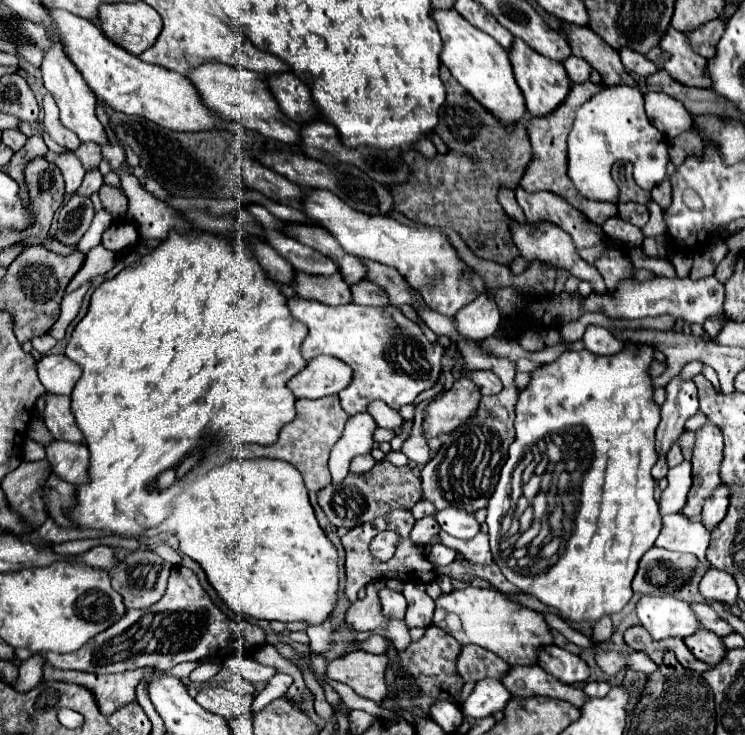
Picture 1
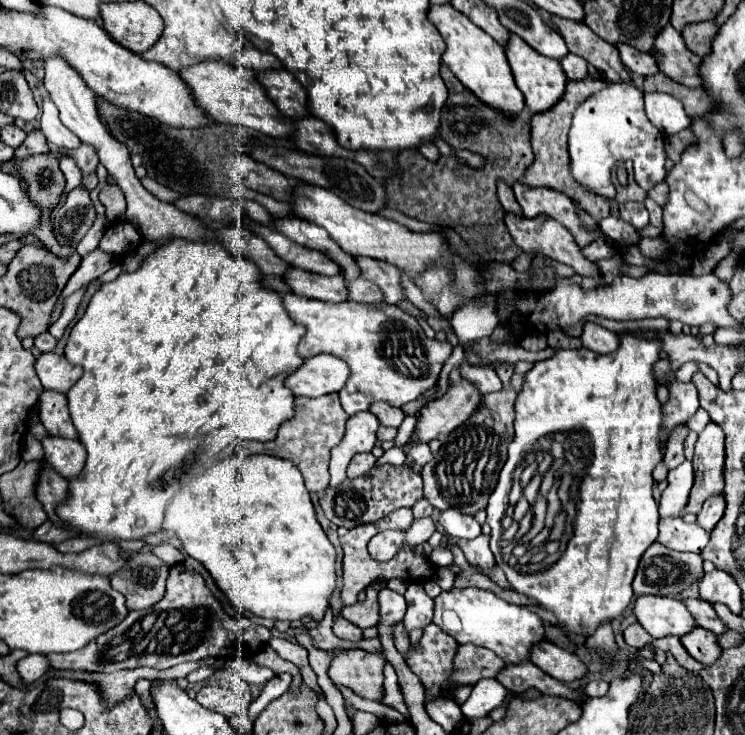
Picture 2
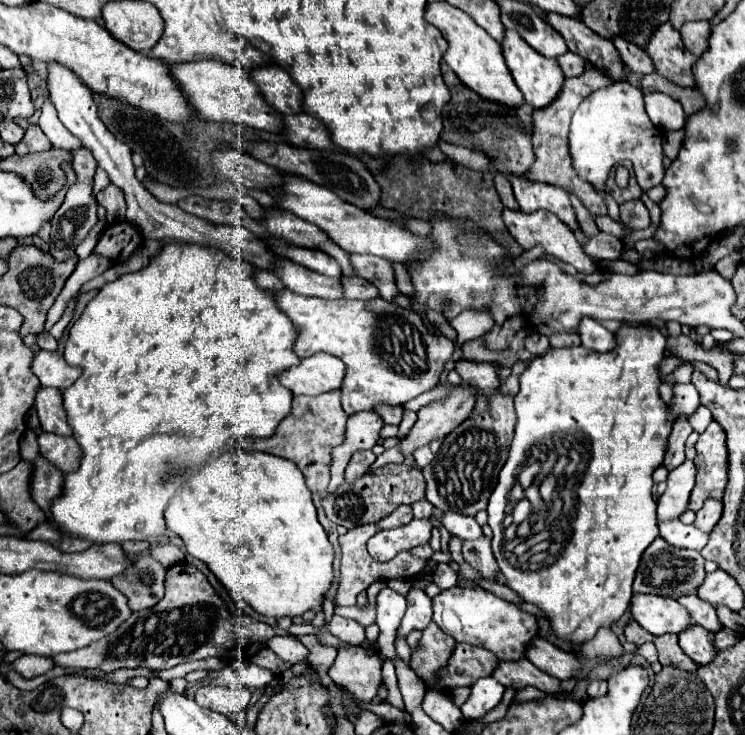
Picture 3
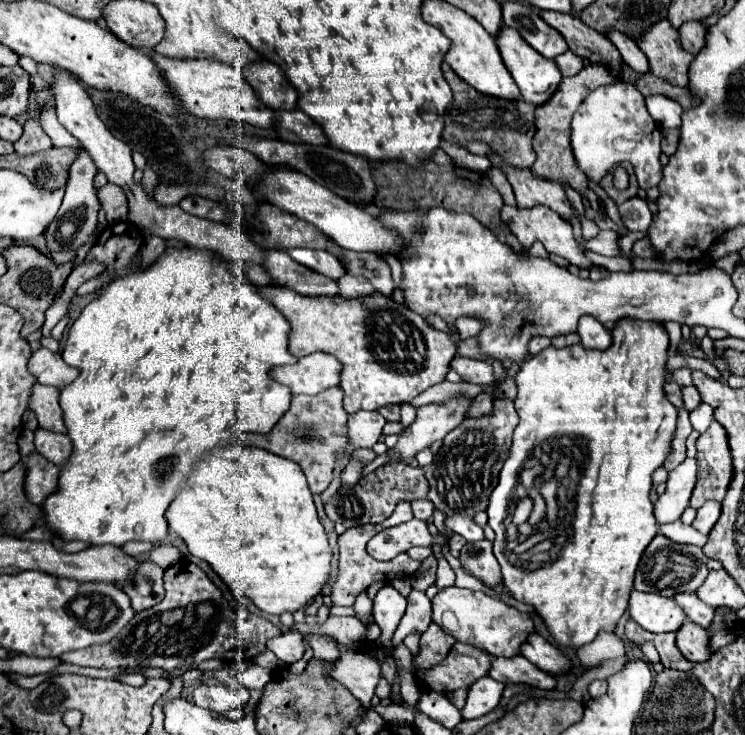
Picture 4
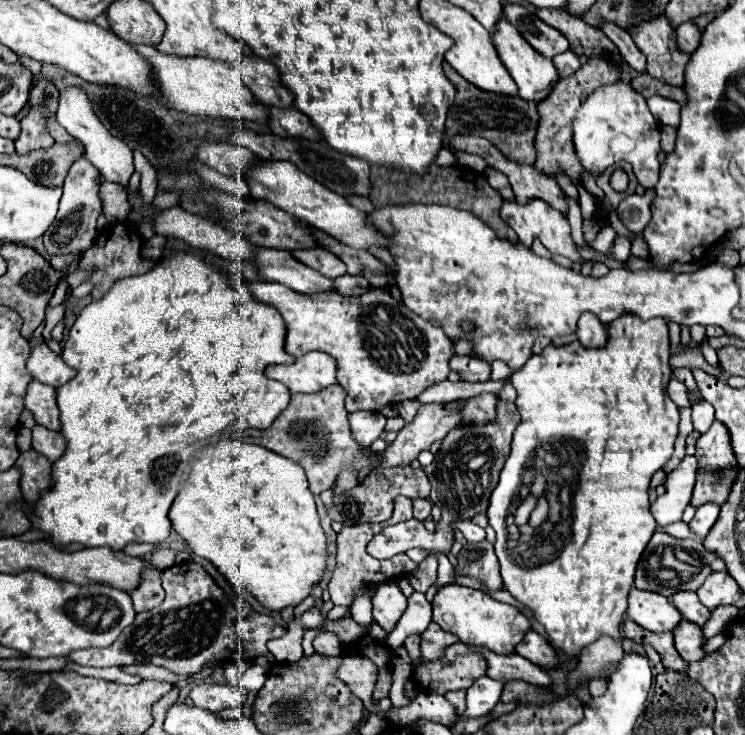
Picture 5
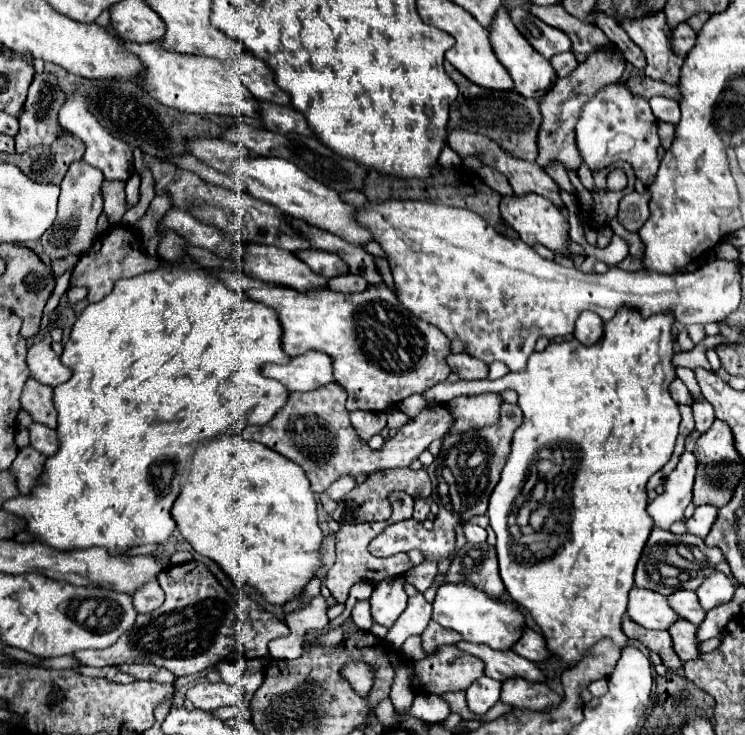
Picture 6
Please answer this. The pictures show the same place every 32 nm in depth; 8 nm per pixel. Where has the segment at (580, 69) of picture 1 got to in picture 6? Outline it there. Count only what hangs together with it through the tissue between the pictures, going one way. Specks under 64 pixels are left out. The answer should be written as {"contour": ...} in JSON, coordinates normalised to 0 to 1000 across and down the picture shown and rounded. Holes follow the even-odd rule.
{"contour":[[[754,71],[754,73],[741,76],[741,79],[738,79],[738,87],[741,87],[741,93],[746,95],[749,106],[757,106],[757,103],[762,103],[762,98],[768,98],[768,95],[773,93],[776,84],[773,84],[773,79],[770,79],[768,71]]]}

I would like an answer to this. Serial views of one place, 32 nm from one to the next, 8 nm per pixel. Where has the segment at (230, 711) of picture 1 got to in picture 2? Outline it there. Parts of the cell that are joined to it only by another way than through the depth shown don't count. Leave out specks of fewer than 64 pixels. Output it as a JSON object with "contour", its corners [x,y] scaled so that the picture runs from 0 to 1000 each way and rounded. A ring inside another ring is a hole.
{"contour":[[[271,933],[263,944],[263,955],[285,969],[293,969],[293,971],[301,971],[303,977],[309,977],[311,971],[330,971],[333,961],[338,955],[338,947],[336,947],[336,941],[314,944],[309,936]]]}

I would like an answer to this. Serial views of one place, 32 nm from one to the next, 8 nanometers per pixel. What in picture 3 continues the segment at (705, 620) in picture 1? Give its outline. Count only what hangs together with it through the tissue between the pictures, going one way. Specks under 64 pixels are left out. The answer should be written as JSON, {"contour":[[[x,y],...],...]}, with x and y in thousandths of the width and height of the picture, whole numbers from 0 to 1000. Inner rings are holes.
{"contour":[[[934,808],[913,811],[910,819],[923,830],[932,849],[940,849],[942,854],[948,854],[953,860],[964,860],[969,854],[969,849],[964,846],[964,838],[961,838],[961,827],[945,816],[940,816]]]}

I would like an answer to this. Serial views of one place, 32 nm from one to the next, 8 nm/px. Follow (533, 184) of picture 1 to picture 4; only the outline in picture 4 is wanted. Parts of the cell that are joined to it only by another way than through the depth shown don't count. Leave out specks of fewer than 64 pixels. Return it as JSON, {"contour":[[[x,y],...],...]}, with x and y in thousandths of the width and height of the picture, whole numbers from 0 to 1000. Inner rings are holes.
{"contour":[[[792,84],[789,90],[784,90],[779,95],[779,101],[768,103],[768,106],[757,106],[752,112],[752,117],[746,120],[746,125],[738,131],[736,139],[725,141],[719,147],[719,182],[717,182],[717,204],[719,204],[719,220],[714,223],[714,231],[719,234],[719,239],[728,239],[728,242],[736,242],[736,245],[746,245],[746,248],[754,248],[760,245],[768,256],[773,256],[779,264],[784,264],[792,278],[800,283],[800,286],[811,286],[808,283],[808,275],[805,269],[789,259],[789,250],[787,250],[787,239],[779,234],[776,223],[773,223],[773,215],[768,210],[768,199],[765,199],[765,166],[768,166],[768,158],[773,152],[773,147],[781,141],[781,131],[800,122],[803,117],[811,117],[811,114],[821,114],[827,112],[830,103],[821,101],[821,95],[813,90],[813,87],[797,87]]]}

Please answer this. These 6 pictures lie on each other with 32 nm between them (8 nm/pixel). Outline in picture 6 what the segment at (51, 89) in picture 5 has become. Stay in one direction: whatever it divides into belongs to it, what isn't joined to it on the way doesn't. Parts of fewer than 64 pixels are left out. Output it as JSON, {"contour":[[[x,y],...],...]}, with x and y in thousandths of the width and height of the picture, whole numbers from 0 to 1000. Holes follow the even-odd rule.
{"contour":[[[54,98],[46,103],[32,150],[27,155],[27,180],[21,182],[21,207],[35,207],[40,199],[51,199],[51,196],[67,196],[78,185],[78,180],[83,177],[78,166],[78,152],[86,144],[86,136],[89,136],[86,131],[89,125],[78,117],[78,106],[70,98]]]}

